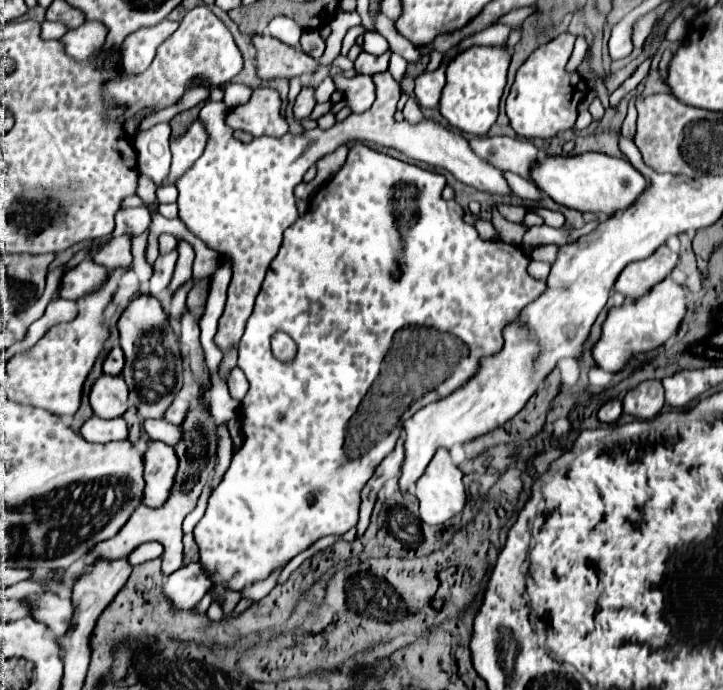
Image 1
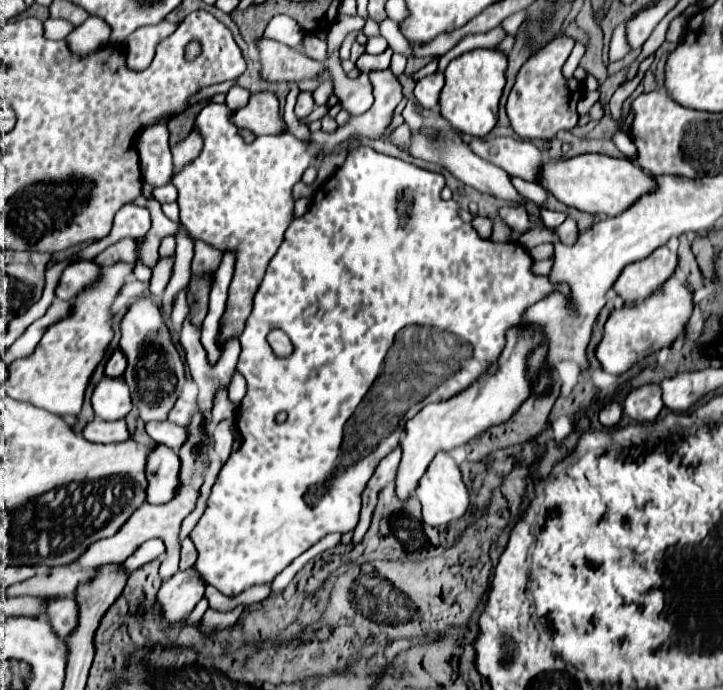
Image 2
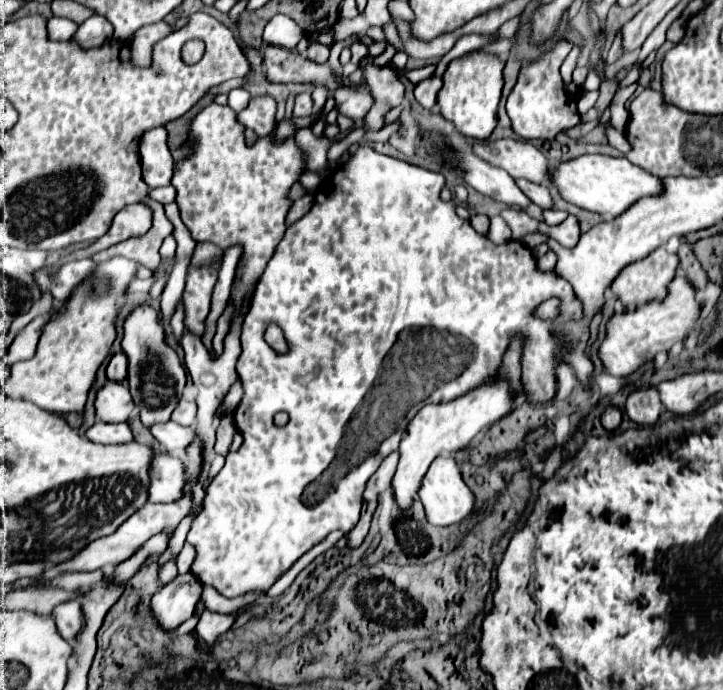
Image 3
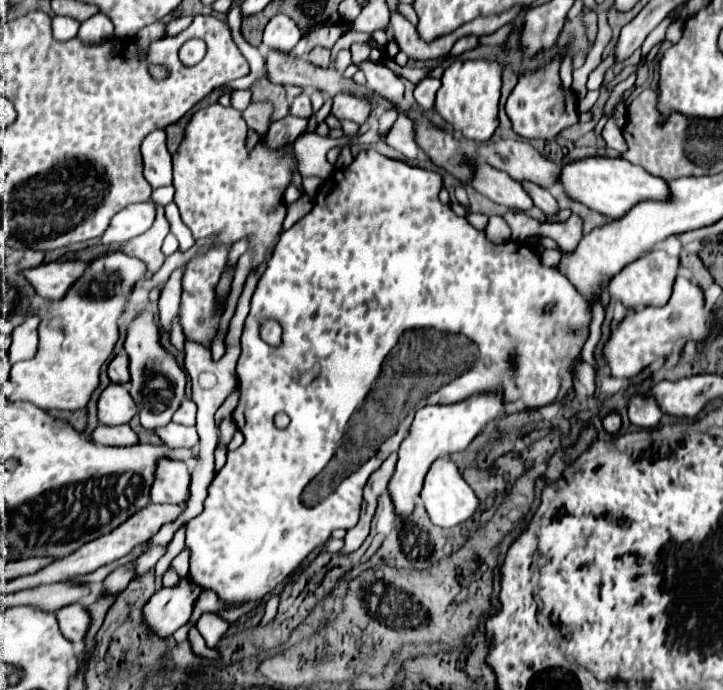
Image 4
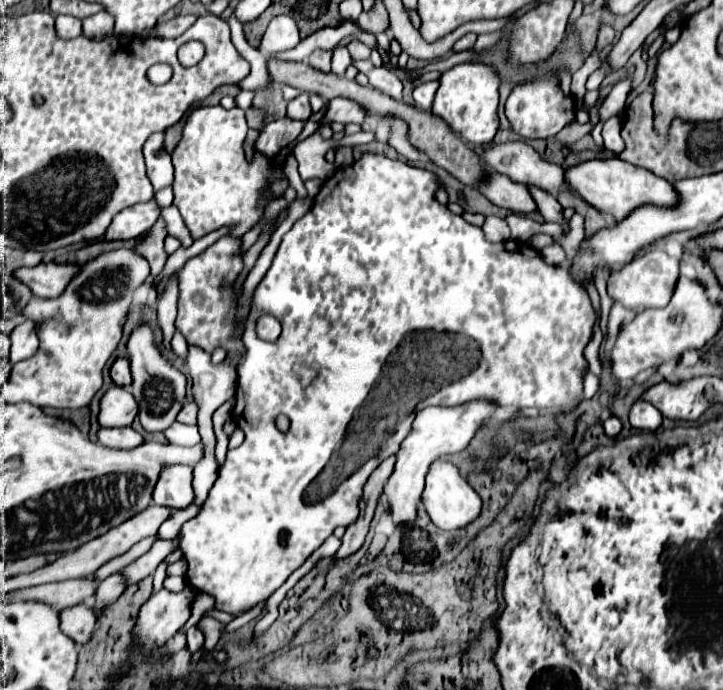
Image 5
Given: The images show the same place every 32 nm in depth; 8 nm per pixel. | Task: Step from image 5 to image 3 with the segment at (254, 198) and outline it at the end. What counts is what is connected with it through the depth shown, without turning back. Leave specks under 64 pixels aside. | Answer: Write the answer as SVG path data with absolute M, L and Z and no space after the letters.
M212 102L192 122L190 136L200 140L196 156L184 160L180 168L174 168L172 186L176 188L176 204L180 218L198 242L212 242L226 250L230 246L242 246L242 278L234 280L230 298L234 312L230 322L242 312L246 296L258 284L268 260L272 258L278 242L286 232L286 216L292 200L288 192L306 168L306 154L296 144L294 136L282 140L274 136L262 136L252 146L244 142L245 127L236 124L236 112L230 106Z

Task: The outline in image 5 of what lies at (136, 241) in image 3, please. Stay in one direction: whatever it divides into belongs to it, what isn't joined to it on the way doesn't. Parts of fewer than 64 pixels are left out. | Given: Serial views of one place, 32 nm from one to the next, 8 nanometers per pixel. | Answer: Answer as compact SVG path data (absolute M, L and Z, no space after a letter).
M160 215L156 221L156 224L146 232L146 238L142 236L140 242L136 242L130 250L138 252L140 256L144 256L148 262L150 262L150 274L156 276L164 262L166 262L166 252L164 252L164 236L166 236L166 226L164 226L164 220Z

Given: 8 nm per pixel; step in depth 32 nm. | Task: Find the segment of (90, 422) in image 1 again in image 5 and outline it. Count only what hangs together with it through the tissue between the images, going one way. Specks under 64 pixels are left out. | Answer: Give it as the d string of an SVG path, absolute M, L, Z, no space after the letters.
M122 426L122 428L100 428L96 434L98 442L108 446L108 448L136 448L138 444L142 444L142 436L138 432L134 432L130 426Z

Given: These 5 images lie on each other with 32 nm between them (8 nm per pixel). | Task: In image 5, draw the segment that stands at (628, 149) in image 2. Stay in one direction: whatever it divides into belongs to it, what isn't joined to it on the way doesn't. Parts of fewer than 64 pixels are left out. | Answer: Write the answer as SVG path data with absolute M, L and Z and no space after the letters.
M612 116L604 122L604 130L602 130L602 138L604 138L604 148L620 154L624 150L624 140L620 136L620 118Z

